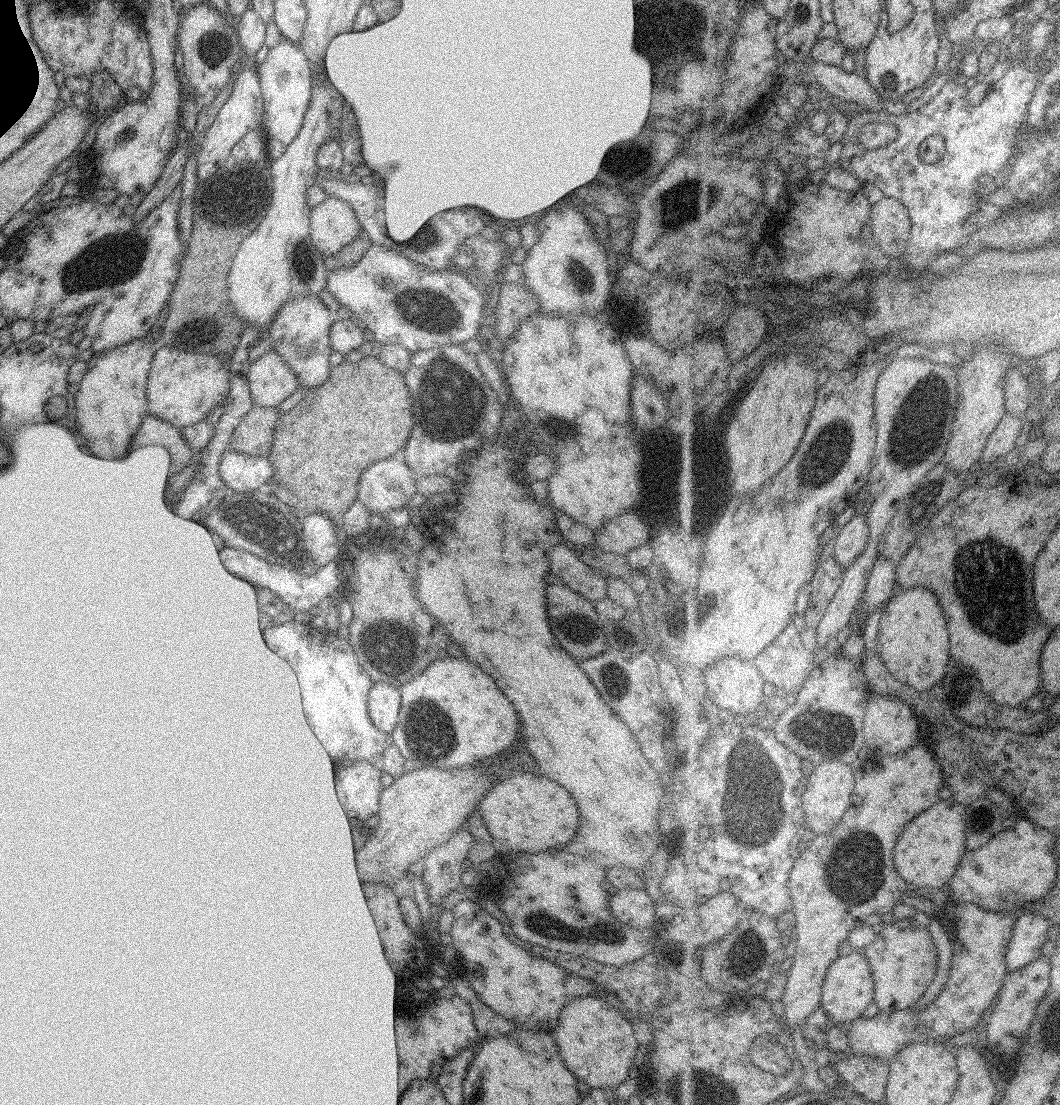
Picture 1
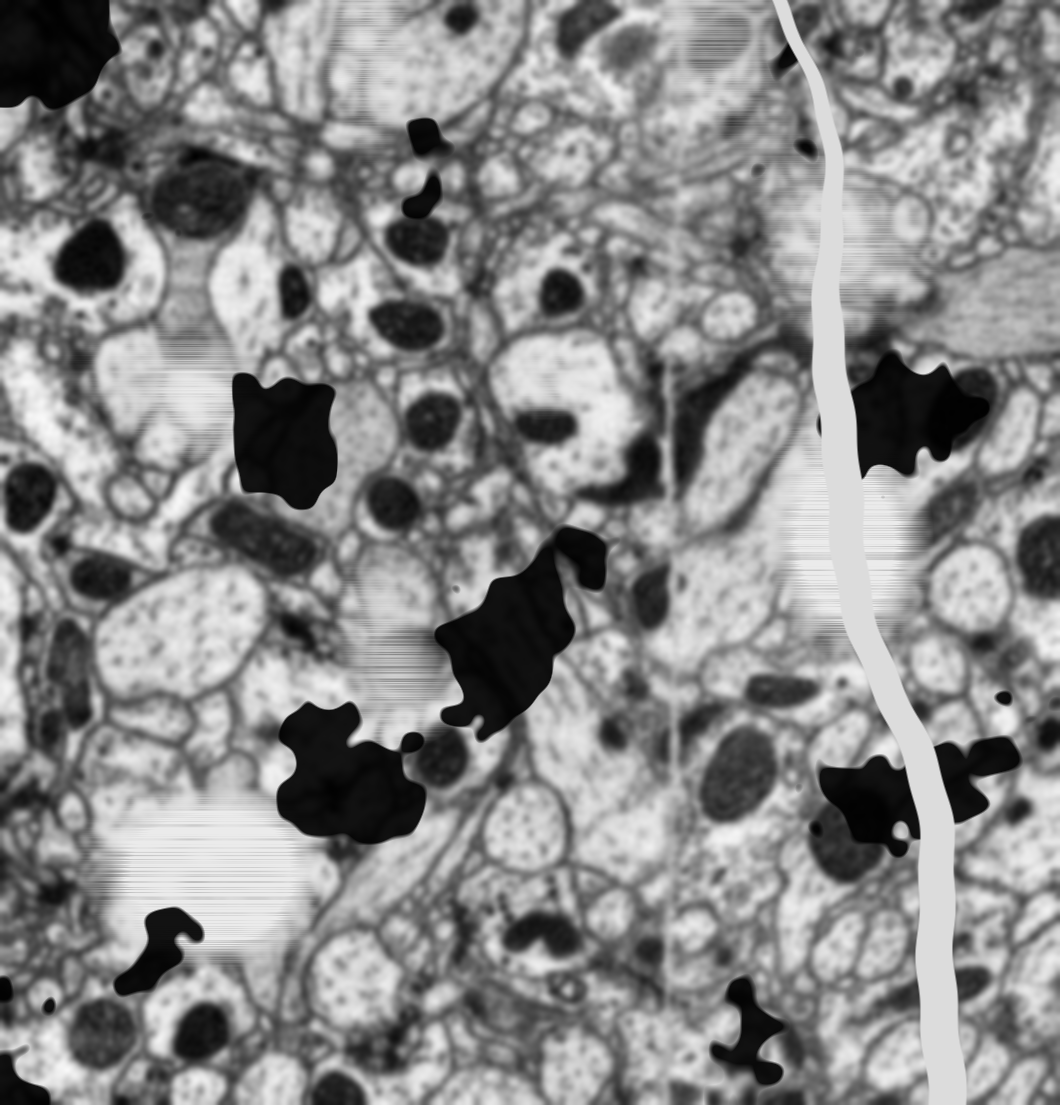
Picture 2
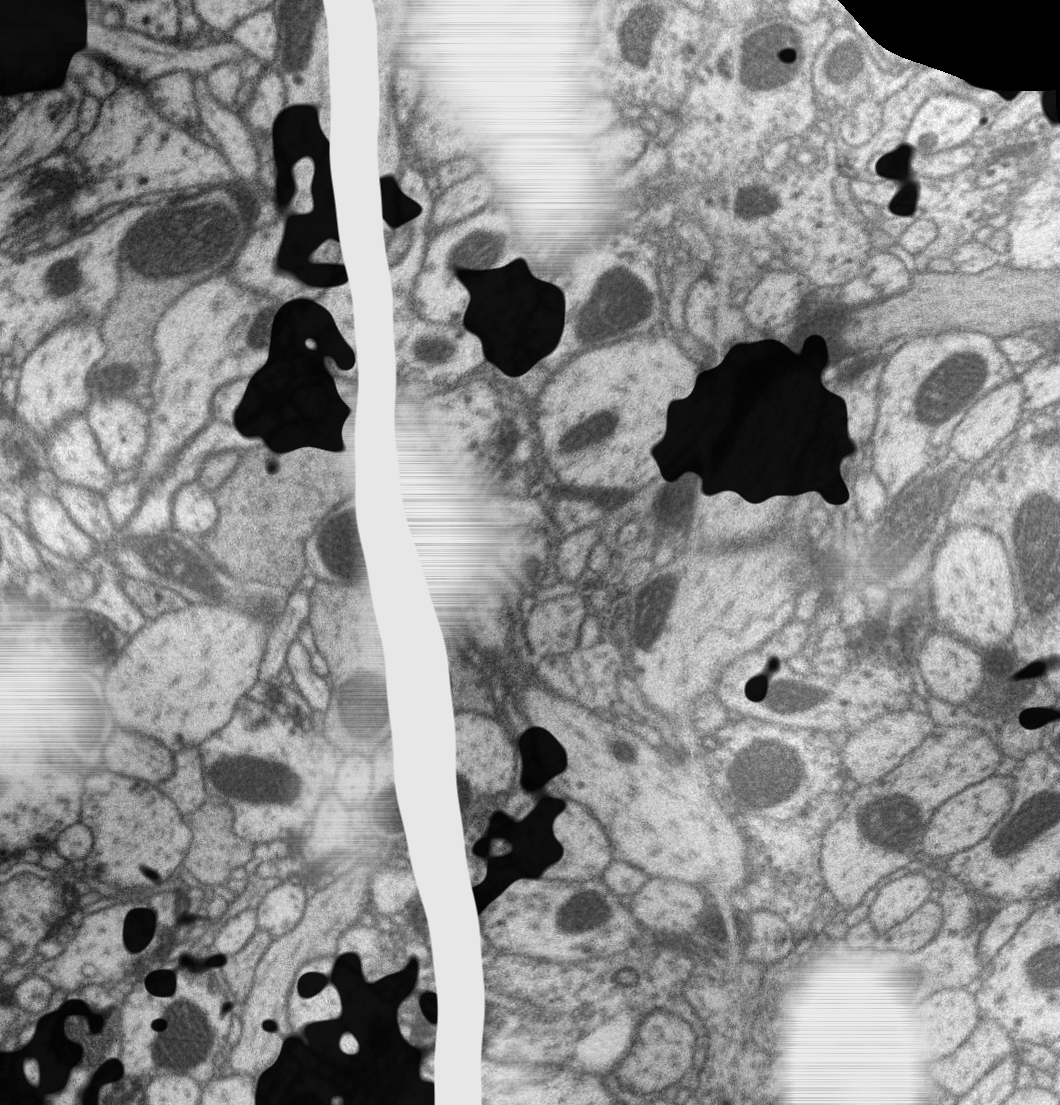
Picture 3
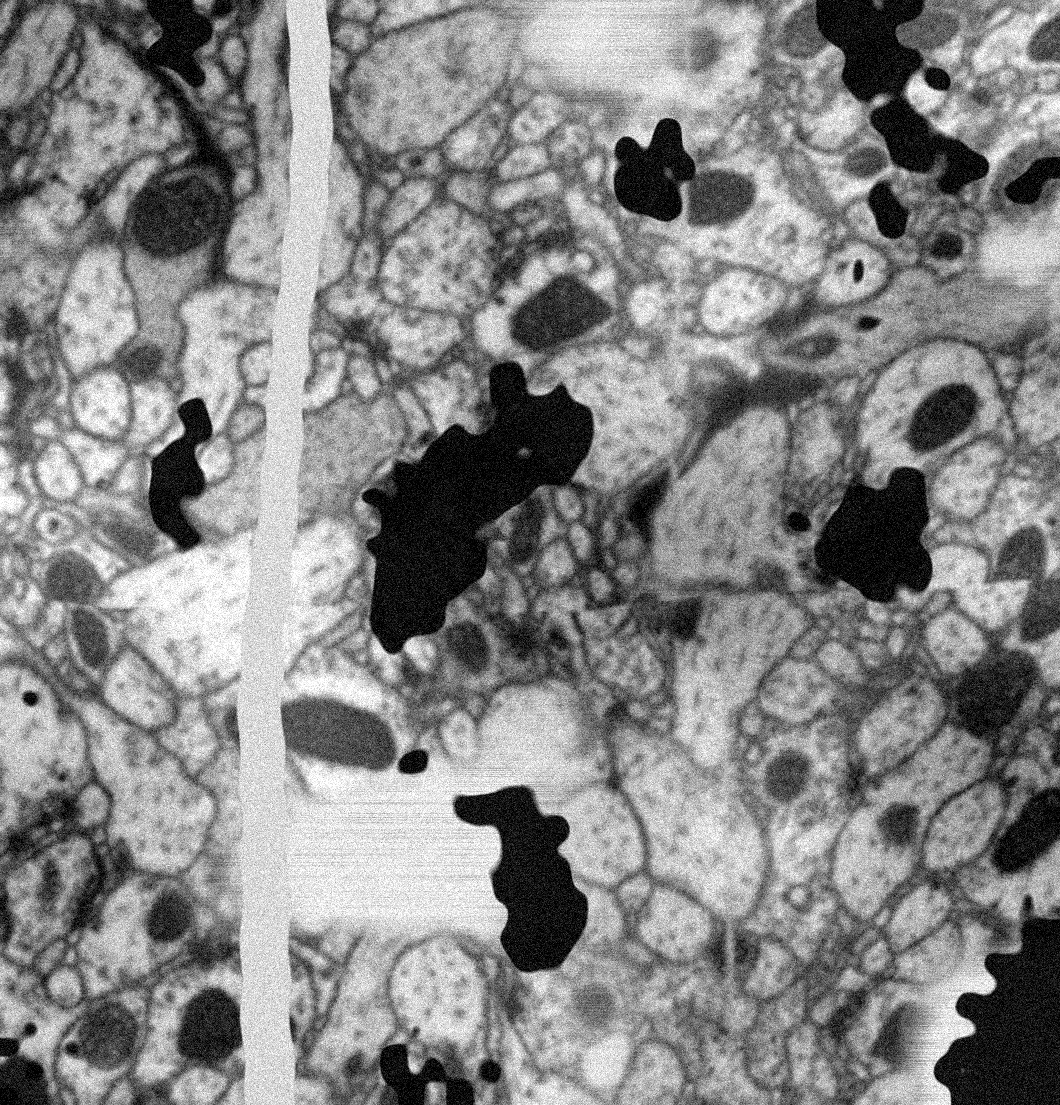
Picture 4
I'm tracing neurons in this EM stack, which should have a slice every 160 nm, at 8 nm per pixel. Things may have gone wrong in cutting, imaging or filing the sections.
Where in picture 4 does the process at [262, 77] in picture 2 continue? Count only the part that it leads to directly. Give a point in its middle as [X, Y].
[232, 55]

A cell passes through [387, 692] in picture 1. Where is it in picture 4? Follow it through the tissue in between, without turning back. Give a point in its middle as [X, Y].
[459, 734]

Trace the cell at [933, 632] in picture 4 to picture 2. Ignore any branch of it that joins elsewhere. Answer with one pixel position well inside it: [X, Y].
[939, 665]

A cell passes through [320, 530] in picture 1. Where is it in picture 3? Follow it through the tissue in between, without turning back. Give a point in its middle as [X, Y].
[318, 695]

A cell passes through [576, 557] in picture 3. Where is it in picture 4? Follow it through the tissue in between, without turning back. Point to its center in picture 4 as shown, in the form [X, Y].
[557, 565]

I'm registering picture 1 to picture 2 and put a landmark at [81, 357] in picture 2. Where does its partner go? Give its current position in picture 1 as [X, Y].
[67, 358]

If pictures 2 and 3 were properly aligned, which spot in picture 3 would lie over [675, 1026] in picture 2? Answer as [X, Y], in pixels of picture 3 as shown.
[745, 995]

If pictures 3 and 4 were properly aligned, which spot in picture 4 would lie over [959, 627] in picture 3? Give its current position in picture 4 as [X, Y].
[972, 618]

